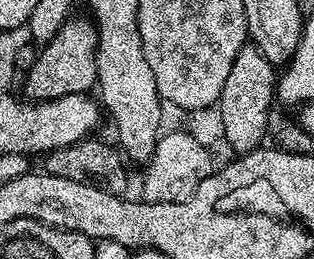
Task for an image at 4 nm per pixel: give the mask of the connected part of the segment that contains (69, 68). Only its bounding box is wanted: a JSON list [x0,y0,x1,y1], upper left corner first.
[24,17,100,101]

